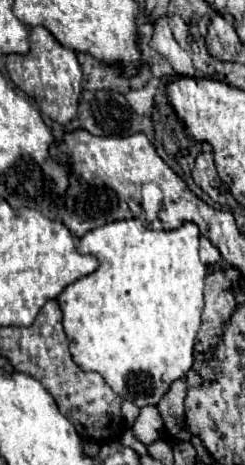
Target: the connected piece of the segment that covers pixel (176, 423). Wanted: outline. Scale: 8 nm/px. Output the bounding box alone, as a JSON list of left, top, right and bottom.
[157,371,201,435]

